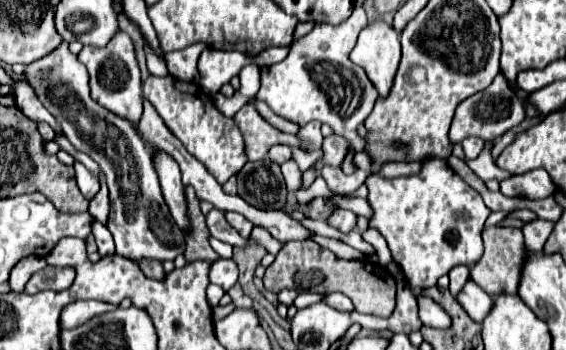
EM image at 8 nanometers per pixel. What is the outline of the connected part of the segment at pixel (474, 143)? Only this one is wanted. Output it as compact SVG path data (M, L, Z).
M467 137L467 139L461 143L461 147L463 147L463 151L465 151L465 157L467 157L467 159L475 159L475 157L483 151L485 141L483 141L483 139L479 139L479 137Z

